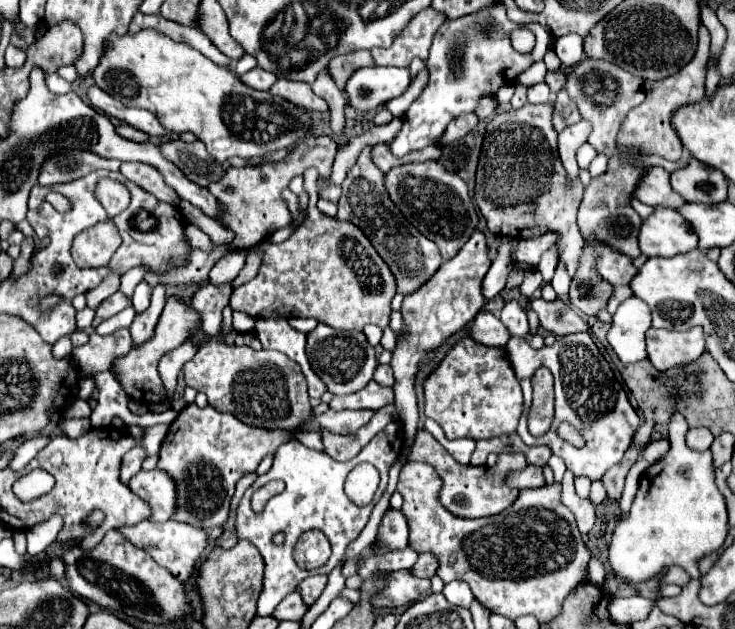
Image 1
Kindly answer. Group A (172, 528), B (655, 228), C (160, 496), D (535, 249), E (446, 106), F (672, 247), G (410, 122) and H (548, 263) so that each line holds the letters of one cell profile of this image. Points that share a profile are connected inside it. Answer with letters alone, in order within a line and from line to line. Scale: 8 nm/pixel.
A
B F
C
D
E G
H

